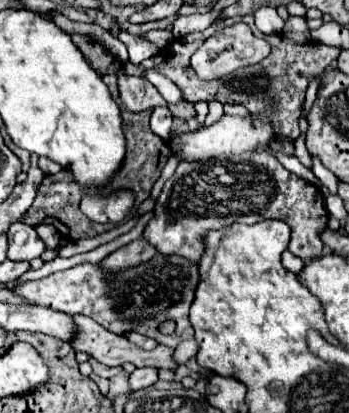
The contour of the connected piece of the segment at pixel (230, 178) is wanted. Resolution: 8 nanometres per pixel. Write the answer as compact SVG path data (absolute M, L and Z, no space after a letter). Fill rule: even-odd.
M265 151L257 155L241 155L239 159L227 159L227 161L209 159L209 161L199 161L199 163L179 163L173 177L165 183L161 191L161 199L157 199L155 209L153 209L155 217L143 229L141 239L151 243L161 255L181 255L191 261L199 261L199 255L203 251L201 237L207 233L207 229L219 229L235 221L257 223L263 219L283 219L293 229L289 251L297 255L299 259L303 259L303 263L309 263L323 253L325 245L321 241L321 233L327 229L329 215L325 209L325 199L321 191L315 185L311 183L307 185L307 183L309 181L287 171L275 155L265 153ZM299 243L303 245L309 243L309 249L299 249Z

